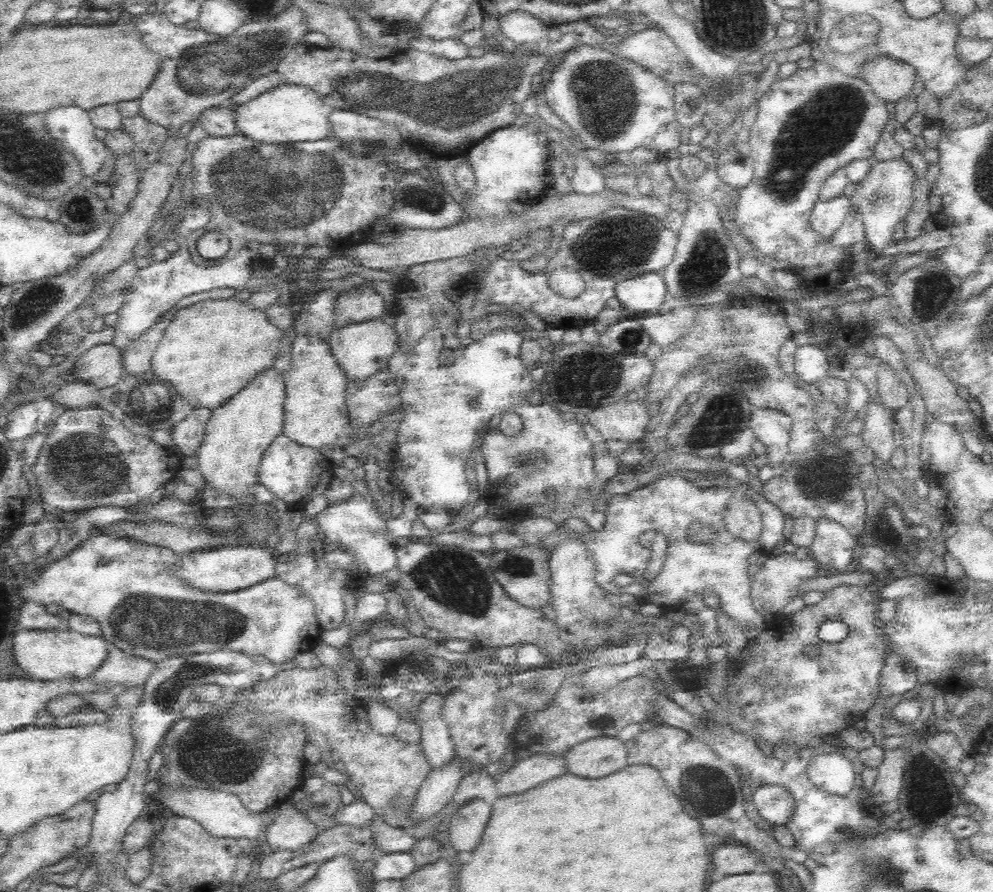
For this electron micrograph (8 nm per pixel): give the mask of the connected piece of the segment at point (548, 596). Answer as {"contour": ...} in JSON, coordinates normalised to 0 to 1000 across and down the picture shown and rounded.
{"contour":[[[528,610],[511,617],[498,617],[493,620],[493,624],[497,646],[514,670],[526,679],[536,682],[546,682],[554,677],[556,673],[555,641],[550,612]]]}

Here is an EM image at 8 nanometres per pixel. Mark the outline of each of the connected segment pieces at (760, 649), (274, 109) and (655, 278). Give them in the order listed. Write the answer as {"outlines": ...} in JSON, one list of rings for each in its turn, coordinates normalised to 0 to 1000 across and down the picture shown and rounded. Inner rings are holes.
{"outlines":[[[[847,655],[831,664],[830,670],[823,677],[812,678],[788,693],[773,692],[772,704],[758,722],[758,728],[749,728],[744,739],[734,742],[733,760],[729,765],[730,779],[713,807],[723,813],[733,813],[741,821],[748,821],[758,828],[772,830],[779,835],[802,832],[816,840],[814,832],[817,827],[832,828],[850,818],[852,814],[860,813],[886,780],[886,753],[895,730],[892,715],[888,715],[892,698],[884,694],[883,672],[872,658]],[[833,695],[847,696],[854,702],[855,710],[848,720],[836,722],[824,717],[824,706]],[[817,722],[826,726],[824,735],[820,738],[810,733],[810,726]]],[[[286,94],[264,103],[248,117],[240,118],[237,126],[232,123],[229,117],[205,123],[197,139],[211,152],[234,152],[238,146],[242,146],[250,155],[268,161],[320,158],[333,152],[334,140],[331,130],[334,123],[335,121],[326,117],[321,107],[310,96]]],[[[663,304],[632,312],[620,320],[619,332],[627,345],[634,345],[638,350],[663,349],[671,332],[667,311],[668,306]]]]}

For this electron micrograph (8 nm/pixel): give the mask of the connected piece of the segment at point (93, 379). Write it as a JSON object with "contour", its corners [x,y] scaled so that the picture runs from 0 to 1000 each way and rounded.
{"contour":[[[113,386],[93,388],[80,398],[67,423],[91,429],[99,437],[115,433],[126,417],[122,395]]]}

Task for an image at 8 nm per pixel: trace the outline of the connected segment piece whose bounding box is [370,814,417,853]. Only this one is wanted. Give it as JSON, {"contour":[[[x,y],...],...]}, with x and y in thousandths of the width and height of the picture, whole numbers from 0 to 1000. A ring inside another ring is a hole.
{"contour":[[[378,913],[373,924],[378,951],[387,956],[412,955],[420,944],[411,930],[401,930],[399,926],[393,926]]]}

